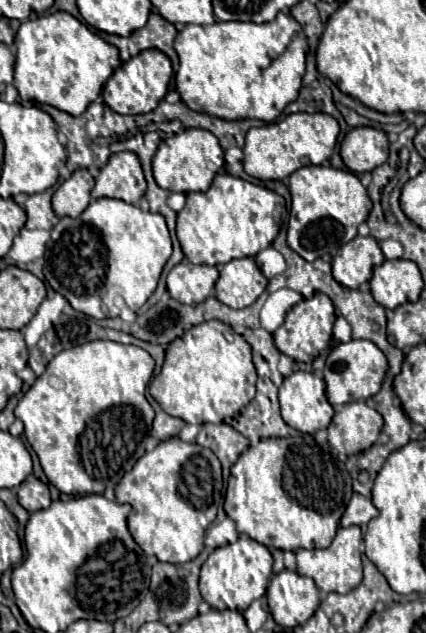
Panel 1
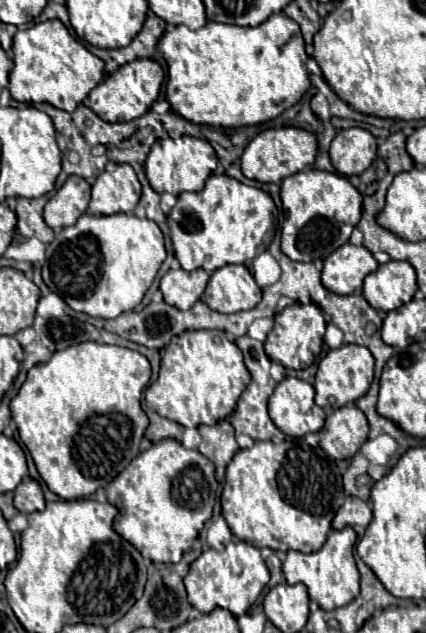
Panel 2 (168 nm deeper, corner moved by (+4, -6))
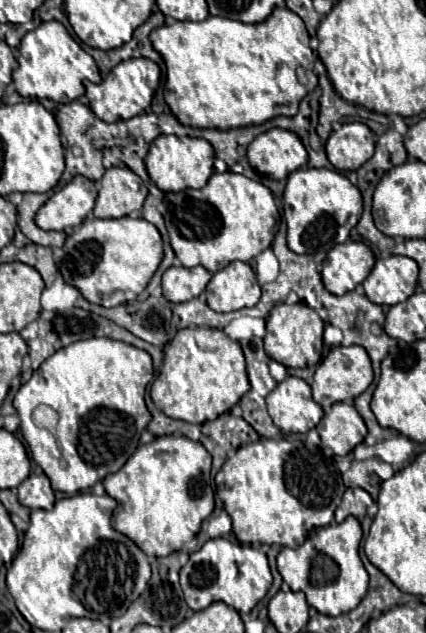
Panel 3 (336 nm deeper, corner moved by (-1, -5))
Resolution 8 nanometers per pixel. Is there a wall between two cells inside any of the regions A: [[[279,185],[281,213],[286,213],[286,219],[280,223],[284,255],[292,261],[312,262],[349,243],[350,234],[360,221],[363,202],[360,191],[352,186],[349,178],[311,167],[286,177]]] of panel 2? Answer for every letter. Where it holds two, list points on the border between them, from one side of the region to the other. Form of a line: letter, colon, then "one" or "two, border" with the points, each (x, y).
A: one

